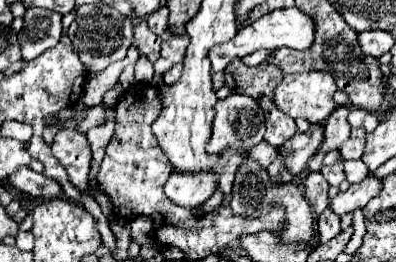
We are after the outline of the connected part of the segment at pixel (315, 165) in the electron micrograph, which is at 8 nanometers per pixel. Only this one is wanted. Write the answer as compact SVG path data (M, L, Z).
M336 107L334 113L330 113L330 117L326 119L326 123L324 123L324 143L320 145L318 153L310 159L310 165L308 165L310 171L320 171L324 155L332 149L338 149L350 137L350 123L346 119L348 113L350 113L350 107Z

